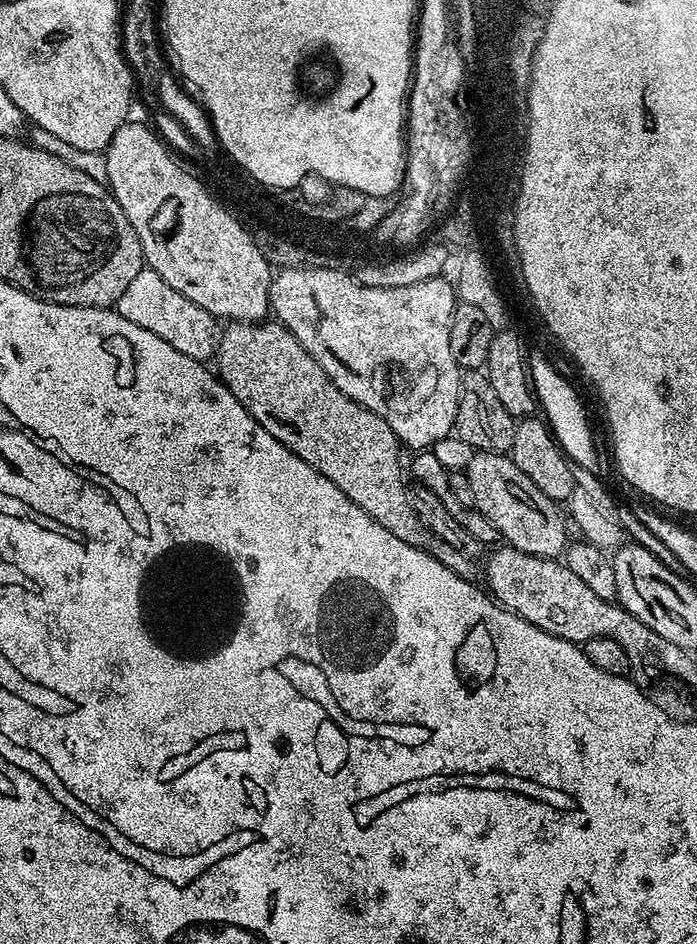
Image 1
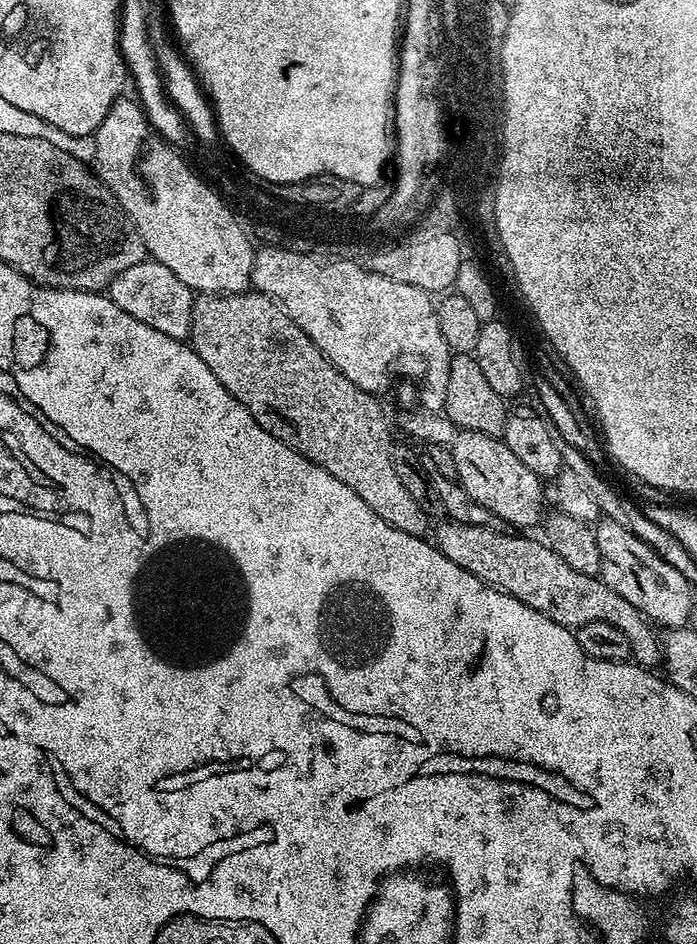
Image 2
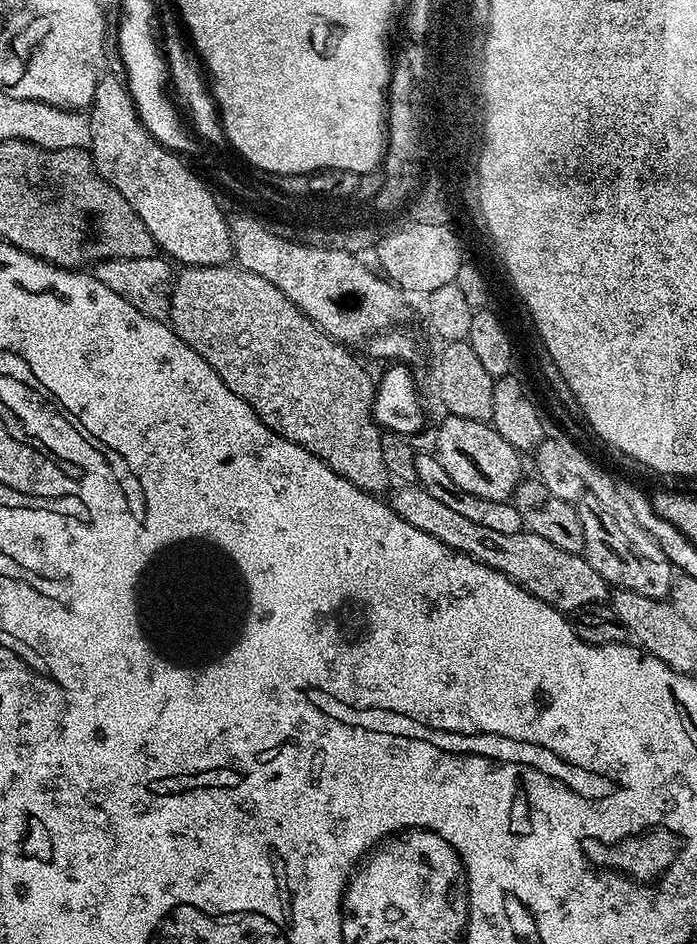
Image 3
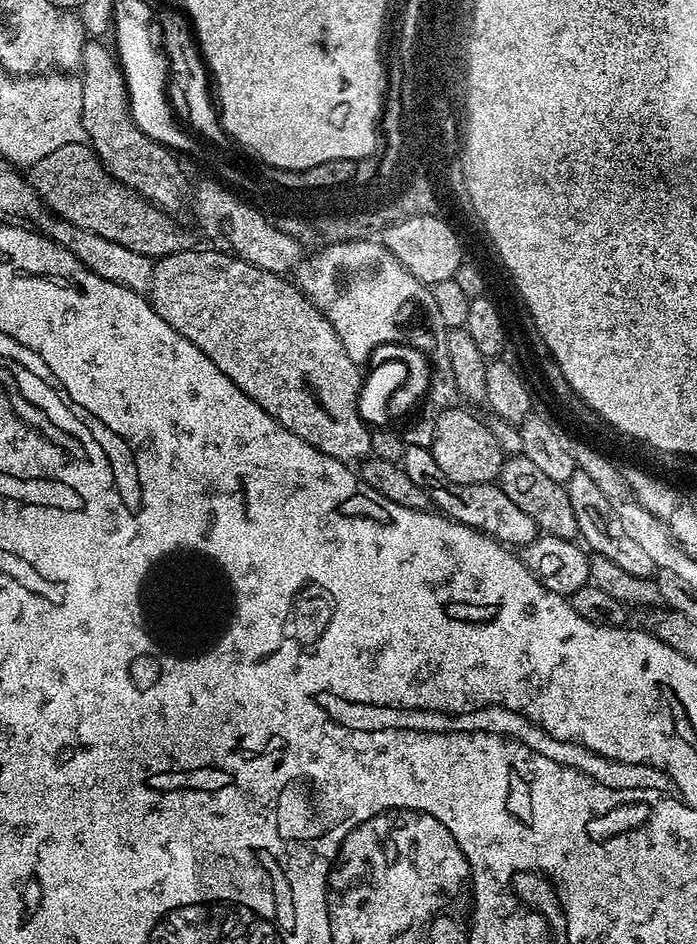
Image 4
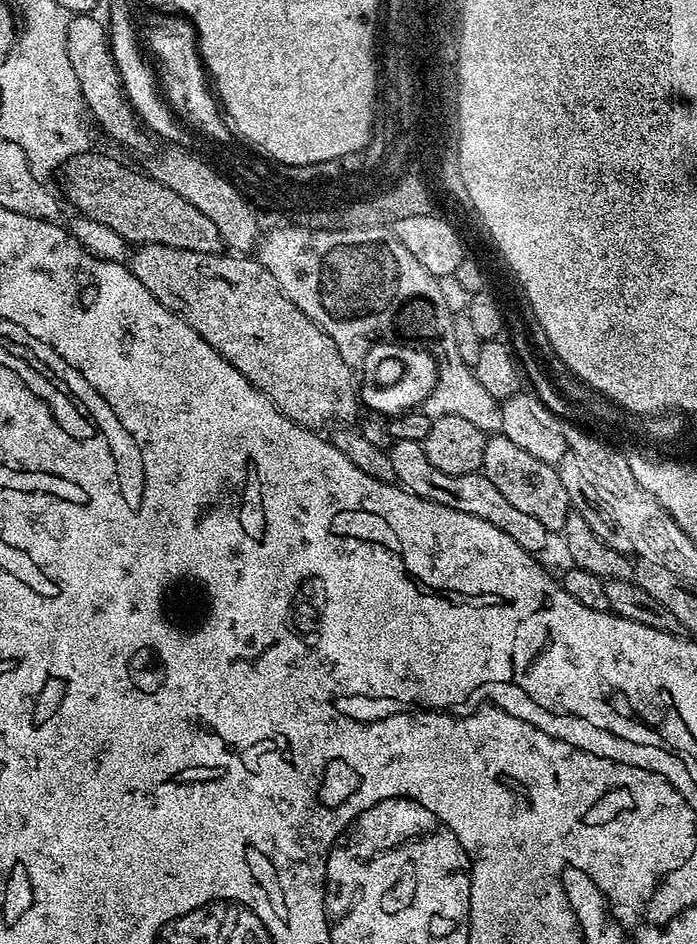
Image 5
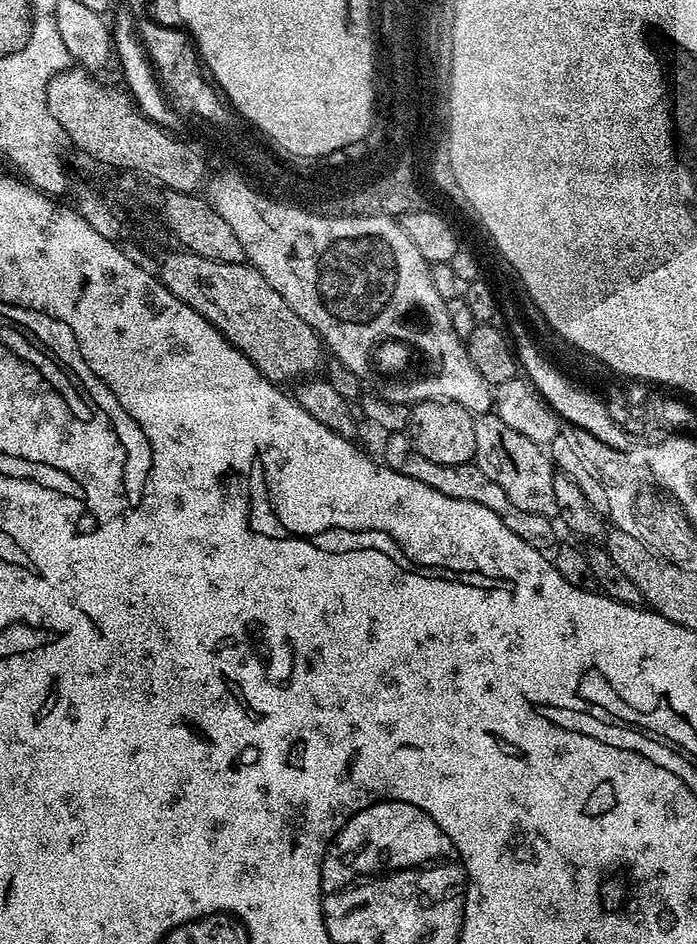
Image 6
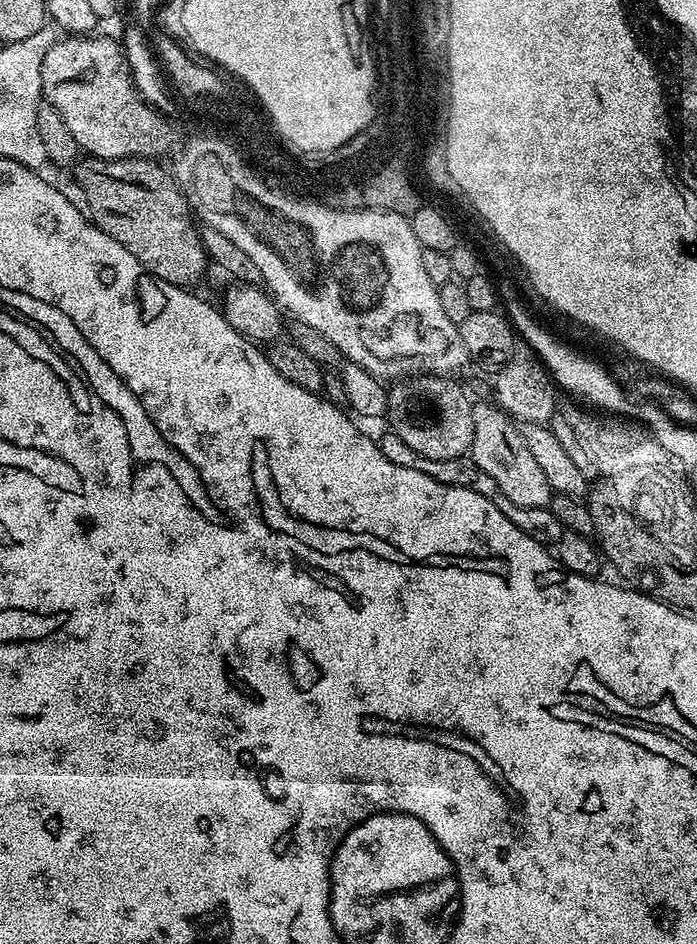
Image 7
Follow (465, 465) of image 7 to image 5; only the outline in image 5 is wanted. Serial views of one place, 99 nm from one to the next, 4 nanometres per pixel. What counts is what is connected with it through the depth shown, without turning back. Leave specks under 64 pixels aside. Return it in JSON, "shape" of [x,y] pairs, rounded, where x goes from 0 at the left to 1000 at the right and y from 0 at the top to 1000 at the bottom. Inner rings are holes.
{"shape":[[[581,466],[567,467],[555,476],[560,485],[560,494],[565,494],[568,503],[567,512],[593,521],[600,528],[611,528],[617,532],[628,532],[628,536],[646,536],[646,540],[663,540],[663,544],[680,544],[680,549],[692,549],[692,553],[703,553],[703,557],[714,557],[720,566],[732,566],[749,583],[765,587],[775,587],[775,584],[785,578],[789,572],[789,565],[778,553],[768,551],[762,544],[753,544],[749,540],[740,539],[729,529],[697,506],[693,499],[676,500],[674,502],[640,502],[628,498],[628,494],[617,490],[611,485],[604,468],[582,468]]]}

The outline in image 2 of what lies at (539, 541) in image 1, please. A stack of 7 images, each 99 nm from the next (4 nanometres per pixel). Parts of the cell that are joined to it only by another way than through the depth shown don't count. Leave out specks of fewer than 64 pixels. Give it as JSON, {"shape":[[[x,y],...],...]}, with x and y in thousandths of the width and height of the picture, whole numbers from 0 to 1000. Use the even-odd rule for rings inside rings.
{"shape":[[[656,457],[654,464],[646,471],[654,508],[686,532],[686,536],[697,536],[703,544],[714,544],[736,560],[763,561],[776,554],[782,546],[780,521],[775,505],[755,498],[749,488],[737,482],[737,477],[723,470],[722,465],[684,458]]]}

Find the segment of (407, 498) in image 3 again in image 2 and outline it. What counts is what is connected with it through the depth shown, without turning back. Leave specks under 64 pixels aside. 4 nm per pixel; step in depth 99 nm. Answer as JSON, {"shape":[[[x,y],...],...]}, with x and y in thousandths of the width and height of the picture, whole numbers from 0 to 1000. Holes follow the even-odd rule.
{"shape":[[[641,549],[633,552],[633,555],[627,559],[624,556],[623,559],[626,582],[640,591],[646,591],[646,595],[663,600],[663,604],[674,604],[680,612],[692,612],[692,617],[697,617],[706,623],[743,633],[743,638],[755,638],[755,642],[783,650],[783,655],[801,659],[808,665],[825,667],[841,659],[875,659],[875,663],[887,663],[887,667],[898,672],[907,690],[905,698],[920,708],[935,710],[943,707],[940,703],[948,702],[950,678],[930,654],[923,653],[910,642],[904,642],[904,638],[898,638],[892,629],[881,629],[881,625],[875,625],[875,621],[869,621],[859,610],[829,608],[829,604],[824,604],[824,600],[816,600],[813,595],[806,595],[806,591],[801,591],[801,587],[795,587],[795,583],[786,579],[779,571],[762,572],[758,569],[762,567],[758,566],[736,566],[733,563],[710,564],[694,557],[674,557]]]}

